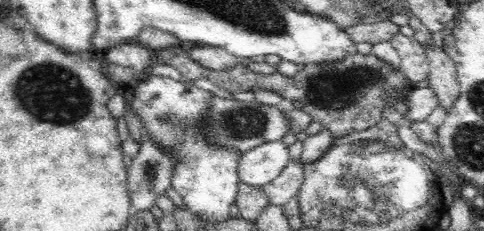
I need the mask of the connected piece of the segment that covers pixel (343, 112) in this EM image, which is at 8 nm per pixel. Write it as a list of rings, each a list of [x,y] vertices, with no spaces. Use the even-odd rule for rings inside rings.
[[[180,45],[173,46],[160,51],[155,51],[155,59],[151,67],[156,65],[170,65],[182,75],[185,83],[195,82],[198,79],[208,79],[219,87],[224,87],[232,94],[240,91],[256,91],[268,89],[279,93],[285,103],[300,101],[304,113],[312,117],[312,120],[320,121],[324,128],[328,129],[334,139],[362,131],[376,125],[376,122],[383,119],[382,111],[393,107],[393,103],[387,99],[390,89],[398,88],[404,90],[407,78],[399,69],[392,68],[392,65],[385,63],[373,54],[360,55],[352,53],[340,63],[332,65],[304,65],[296,75],[284,77],[278,72],[271,75],[262,75],[234,65],[228,71],[211,71],[190,59],[189,53],[182,51]]]

